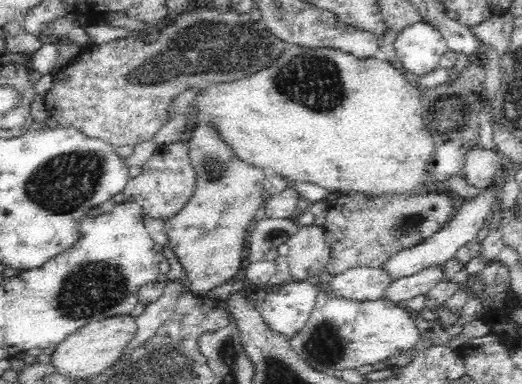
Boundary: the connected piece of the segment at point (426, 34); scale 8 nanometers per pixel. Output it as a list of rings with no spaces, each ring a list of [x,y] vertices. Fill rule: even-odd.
[[[414,21],[401,28],[394,46],[402,66],[416,76],[434,71],[440,57],[449,51],[446,39],[428,21]]]

